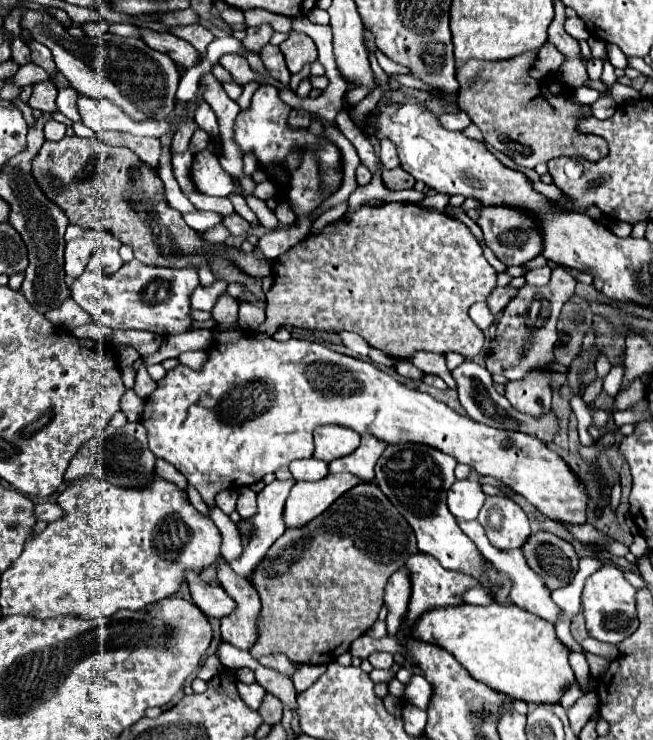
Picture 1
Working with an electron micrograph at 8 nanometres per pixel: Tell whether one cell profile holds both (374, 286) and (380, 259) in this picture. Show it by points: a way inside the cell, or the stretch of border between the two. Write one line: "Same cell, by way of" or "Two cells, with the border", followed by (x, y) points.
Same cell, by way of (379, 271)

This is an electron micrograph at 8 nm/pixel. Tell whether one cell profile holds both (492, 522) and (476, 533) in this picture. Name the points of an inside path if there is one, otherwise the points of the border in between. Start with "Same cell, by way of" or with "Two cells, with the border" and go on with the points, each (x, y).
Two cells, with the border (478, 519), (481, 526), (485, 529), (490, 545), (493, 545), (494, 549), (502, 550), (503, 552), (521, 549)

